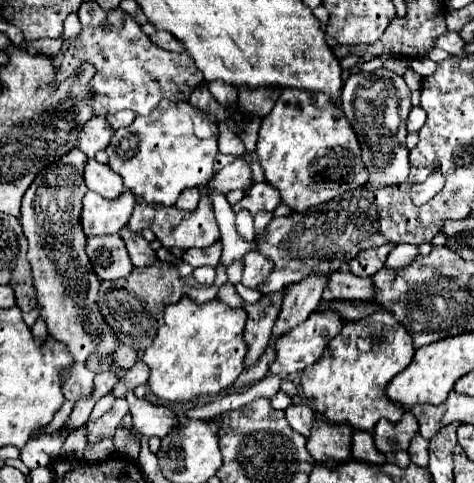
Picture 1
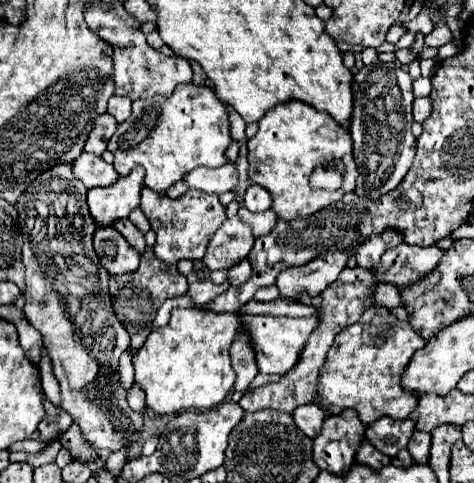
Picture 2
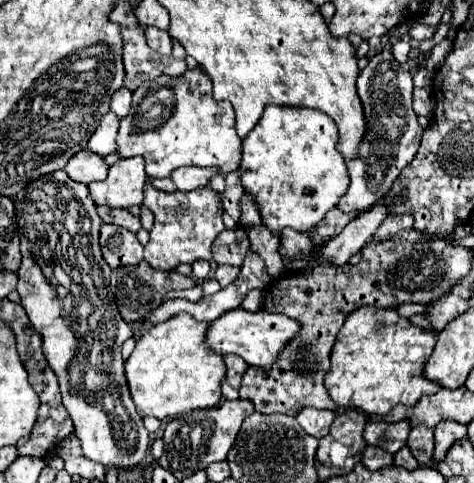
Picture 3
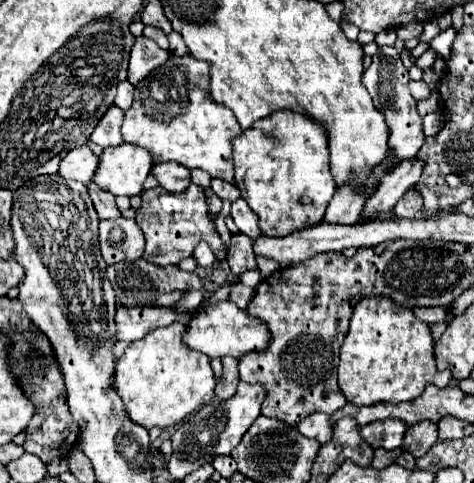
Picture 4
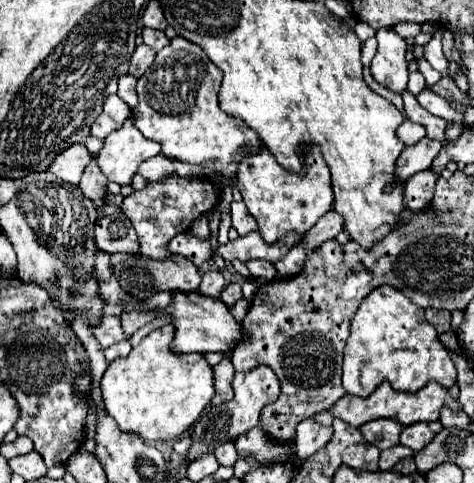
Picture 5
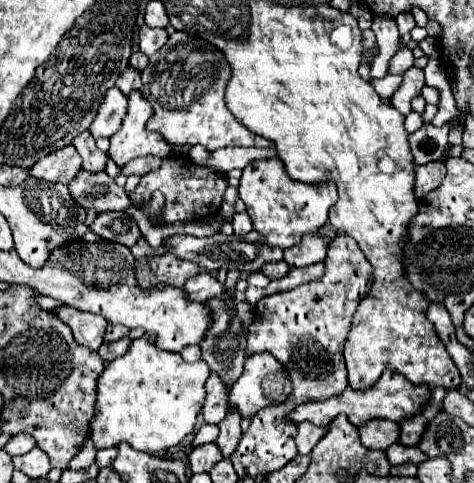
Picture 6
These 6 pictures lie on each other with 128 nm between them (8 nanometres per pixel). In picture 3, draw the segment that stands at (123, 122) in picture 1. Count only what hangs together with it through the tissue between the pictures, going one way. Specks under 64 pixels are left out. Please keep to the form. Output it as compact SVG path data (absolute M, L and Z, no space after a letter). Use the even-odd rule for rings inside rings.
M120 88L112 94L112 100L110 100L110 110L118 116L118 118L124 118L128 116L130 112L130 100L132 100L132 92L128 92L128 88Z

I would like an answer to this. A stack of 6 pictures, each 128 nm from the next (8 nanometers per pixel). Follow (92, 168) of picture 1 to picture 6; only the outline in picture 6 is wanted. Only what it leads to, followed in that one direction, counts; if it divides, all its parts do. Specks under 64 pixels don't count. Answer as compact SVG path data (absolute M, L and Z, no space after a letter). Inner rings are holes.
M70 144L60 152L52 152L44 156L40 164L34 164L30 168L30 176L36 176L38 180L48 180L48 182L70 184L80 172L80 168L82 168L82 158L76 152L76 148Z

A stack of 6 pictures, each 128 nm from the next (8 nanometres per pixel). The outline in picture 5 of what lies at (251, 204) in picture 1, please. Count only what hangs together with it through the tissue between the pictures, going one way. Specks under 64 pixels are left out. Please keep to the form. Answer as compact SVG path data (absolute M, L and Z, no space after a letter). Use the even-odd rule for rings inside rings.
M232 202L232 224L240 236L246 236L248 232L256 230L256 220L252 218L244 202Z

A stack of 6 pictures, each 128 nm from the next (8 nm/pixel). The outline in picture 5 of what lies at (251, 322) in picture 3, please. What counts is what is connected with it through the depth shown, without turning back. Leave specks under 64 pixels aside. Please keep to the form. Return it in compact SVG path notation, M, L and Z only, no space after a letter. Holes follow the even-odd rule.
M178 292L178 294L174 294L172 304L168 304L164 310L160 310L160 308L152 308L152 310L158 316L164 316L164 314L174 316L176 332L174 332L174 340L170 344L172 352L182 352L182 354L188 354L188 352L200 352L200 354L220 352L224 356L230 356L240 342L250 338L246 334L244 326L234 320L234 316L230 314L230 308L218 298Z

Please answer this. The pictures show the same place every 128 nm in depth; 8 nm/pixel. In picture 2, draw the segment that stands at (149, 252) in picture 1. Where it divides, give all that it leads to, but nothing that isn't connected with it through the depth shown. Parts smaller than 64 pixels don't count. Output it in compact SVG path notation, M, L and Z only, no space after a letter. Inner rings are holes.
M116 220L114 228L126 238L126 242L140 254L146 252L146 242L144 242L144 234L130 222L130 220Z

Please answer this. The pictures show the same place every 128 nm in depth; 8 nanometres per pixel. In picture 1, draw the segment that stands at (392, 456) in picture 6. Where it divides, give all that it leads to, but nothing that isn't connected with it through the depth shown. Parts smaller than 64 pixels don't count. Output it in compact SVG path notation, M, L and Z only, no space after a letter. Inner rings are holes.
M356 430L352 434L352 458L360 460L360 462L368 462L368 464L384 464L384 454L376 450L374 446L374 438L370 432L362 432Z

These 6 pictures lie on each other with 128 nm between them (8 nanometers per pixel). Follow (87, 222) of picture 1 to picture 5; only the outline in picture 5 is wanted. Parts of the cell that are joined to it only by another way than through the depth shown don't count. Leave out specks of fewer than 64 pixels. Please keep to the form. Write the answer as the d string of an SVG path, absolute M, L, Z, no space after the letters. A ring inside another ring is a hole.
M128 118L120 130L112 132L104 140L104 146L98 152L96 160L102 174L108 180L120 186L128 186L132 184L132 178L138 172L138 166L144 160L156 156L158 152L160 152L160 144L144 138Z

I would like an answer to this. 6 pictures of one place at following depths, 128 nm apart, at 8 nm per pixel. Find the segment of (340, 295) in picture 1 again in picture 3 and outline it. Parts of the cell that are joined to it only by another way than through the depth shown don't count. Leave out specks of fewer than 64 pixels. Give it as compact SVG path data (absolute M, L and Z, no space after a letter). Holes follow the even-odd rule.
M406 302L406 304L398 304L398 306L394 306L394 308L396 308L396 312L398 312L400 316L406 316L406 318L410 318L410 316L414 316L414 314L424 314L424 304Z

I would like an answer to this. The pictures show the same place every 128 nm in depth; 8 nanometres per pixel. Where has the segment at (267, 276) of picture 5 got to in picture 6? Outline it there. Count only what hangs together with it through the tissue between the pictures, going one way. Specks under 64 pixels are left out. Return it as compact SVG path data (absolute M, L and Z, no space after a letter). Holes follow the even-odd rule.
M268 262L268 264L264 264L264 266L260 268L260 272L266 274L270 280L282 278L288 270L290 270L290 268L288 268L288 264L284 264L284 262Z

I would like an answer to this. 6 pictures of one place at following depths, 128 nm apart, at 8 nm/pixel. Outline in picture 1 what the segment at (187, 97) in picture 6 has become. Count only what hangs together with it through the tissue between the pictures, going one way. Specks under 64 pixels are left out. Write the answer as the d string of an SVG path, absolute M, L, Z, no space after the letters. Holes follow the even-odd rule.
M166 102L164 106L158 106L148 116L136 116L136 120L130 126L116 130L116 134L112 136L106 148L108 166L122 176L126 190L144 198L144 202L148 204L160 204L160 206L174 206L178 196L186 188L206 186L214 176L216 152L218 152L216 118L212 114L204 114L196 110L188 102Z

